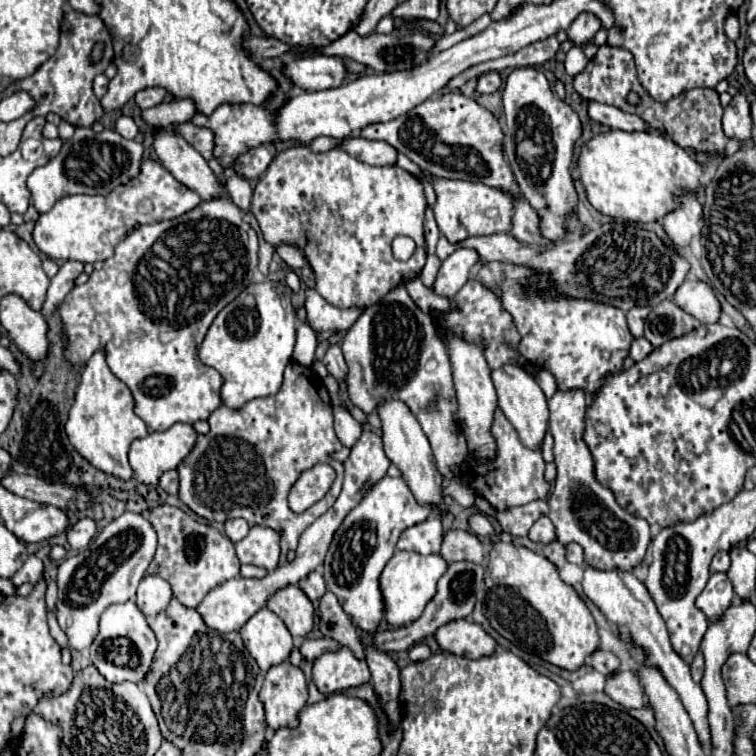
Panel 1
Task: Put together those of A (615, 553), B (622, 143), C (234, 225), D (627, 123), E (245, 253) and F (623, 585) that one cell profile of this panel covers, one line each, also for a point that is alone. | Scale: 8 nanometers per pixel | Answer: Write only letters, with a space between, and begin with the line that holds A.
A
B
C E
D
F

